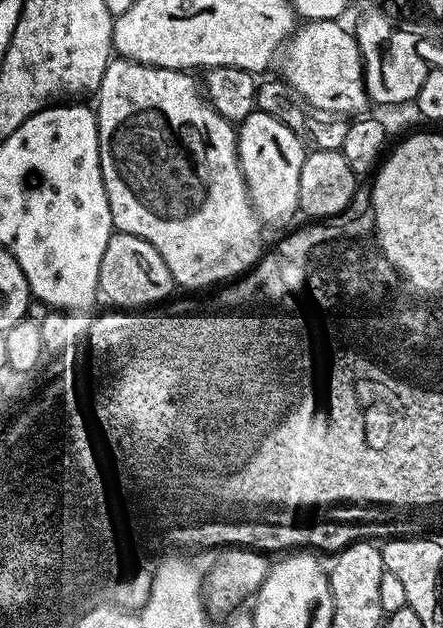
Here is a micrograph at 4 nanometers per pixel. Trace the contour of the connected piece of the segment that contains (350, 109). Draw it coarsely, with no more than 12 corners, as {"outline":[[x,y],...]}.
{"outline":[[336,19],[286,41],[282,79],[310,109],[368,111],[361,46]]}

